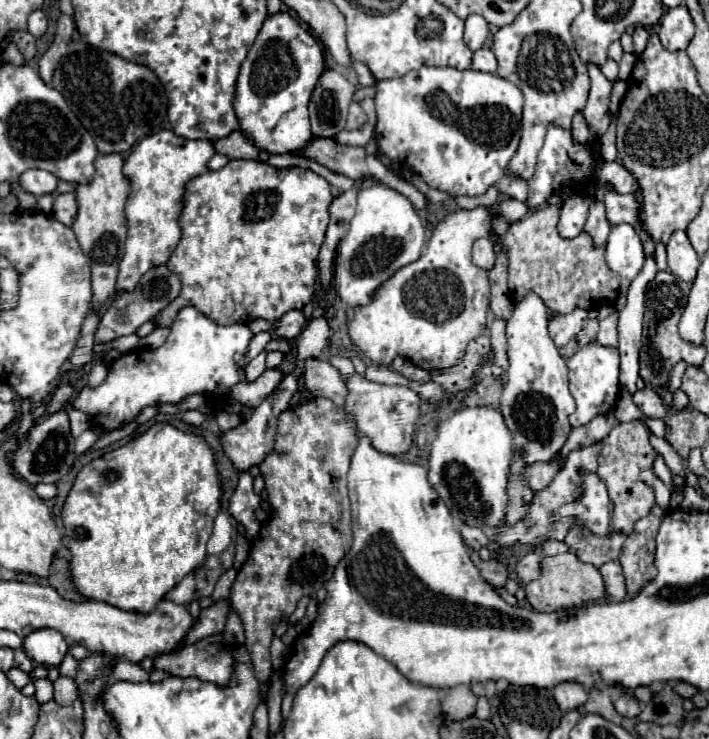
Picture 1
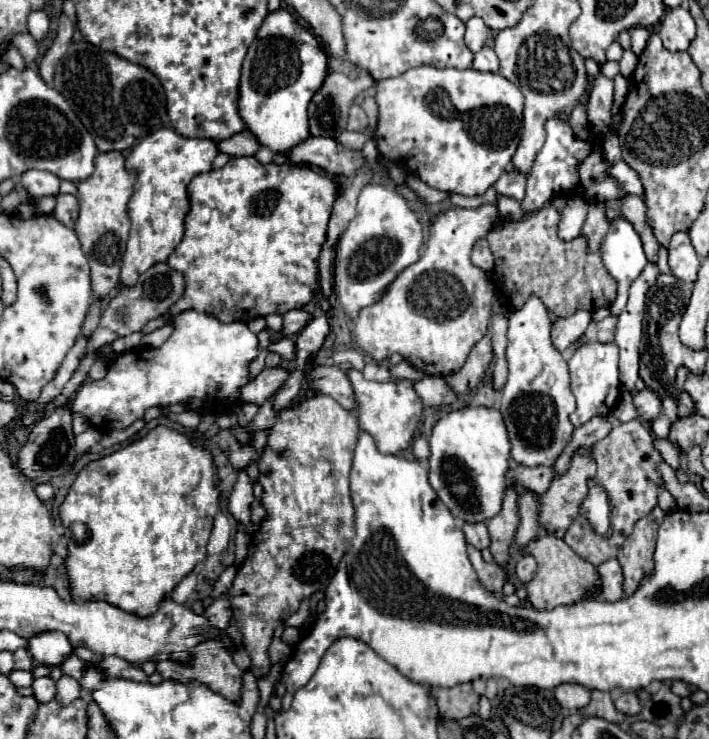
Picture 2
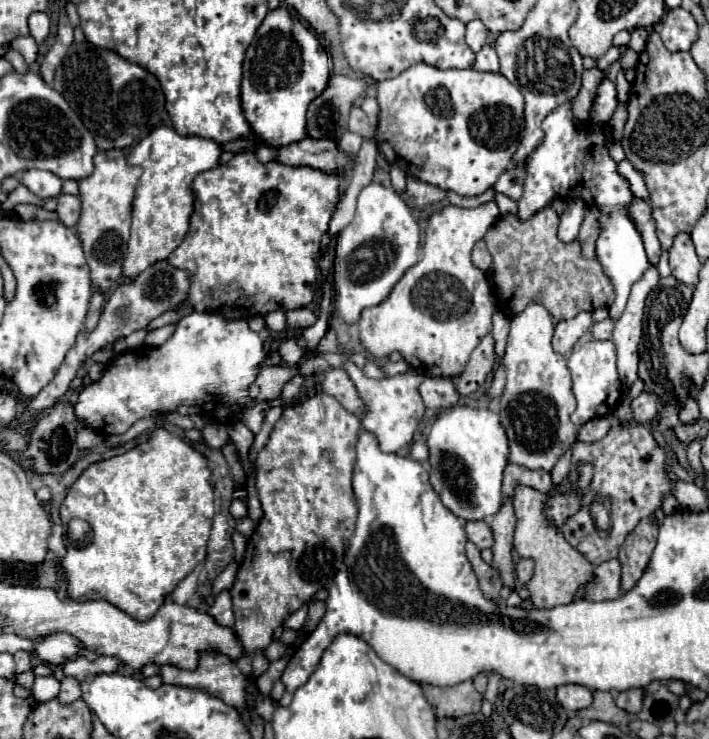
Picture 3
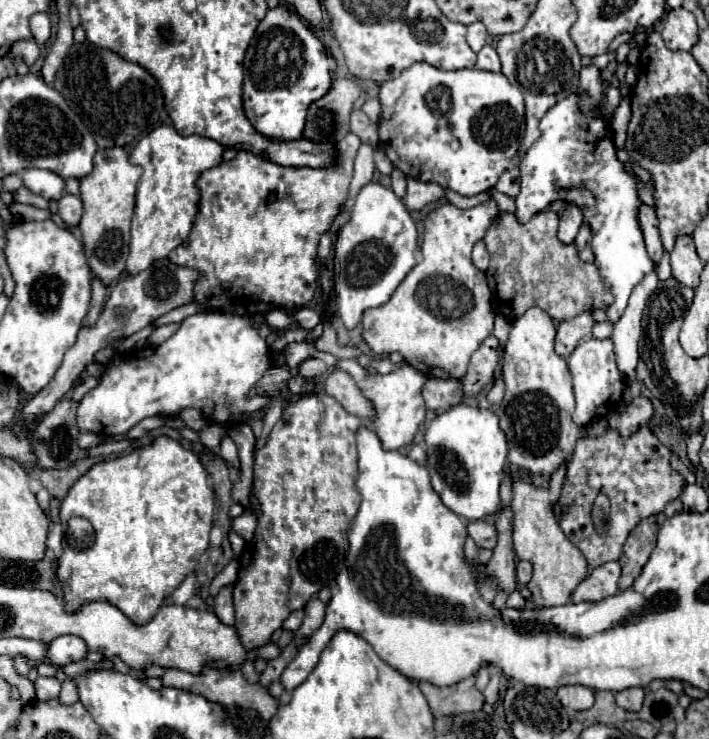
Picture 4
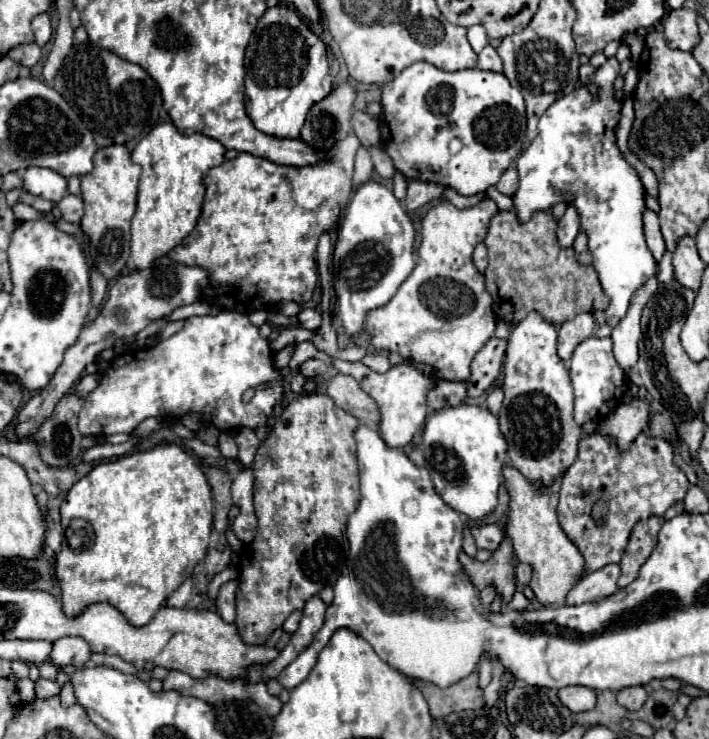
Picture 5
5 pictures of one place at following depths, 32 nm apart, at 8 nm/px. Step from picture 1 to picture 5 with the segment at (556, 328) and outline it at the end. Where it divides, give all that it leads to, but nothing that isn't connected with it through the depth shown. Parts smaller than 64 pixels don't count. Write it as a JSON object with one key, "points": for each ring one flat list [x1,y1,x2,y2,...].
{"points":[[580,314,576,316,574,320,570,322,564,322,560,326,560,332,558,332,558,354,564,362,568,362,572,358,572,352,574,348,592,336,592,330,594,330,594,318,592,314]]}

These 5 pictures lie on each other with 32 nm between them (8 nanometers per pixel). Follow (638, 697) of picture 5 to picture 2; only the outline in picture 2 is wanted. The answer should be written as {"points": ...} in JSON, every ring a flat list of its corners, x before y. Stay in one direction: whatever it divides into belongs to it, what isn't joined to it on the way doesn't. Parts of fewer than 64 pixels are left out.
{"points":[[624,692,620,694,620,698,616,700,616,708,628,716,634,716,640,712,640,700,636,692]]}

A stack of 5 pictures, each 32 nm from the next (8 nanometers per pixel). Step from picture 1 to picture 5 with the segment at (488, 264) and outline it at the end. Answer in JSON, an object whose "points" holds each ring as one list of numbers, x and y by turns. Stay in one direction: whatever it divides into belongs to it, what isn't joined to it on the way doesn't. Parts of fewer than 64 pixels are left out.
{"points":[[478,244,476,250,474,250,474,266,476,266,478,272,484,272,484,270,486,270,486,264,488,264,486,246,484,246,484,244]]}

